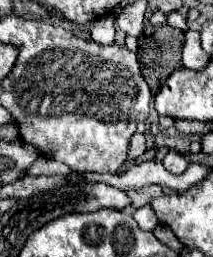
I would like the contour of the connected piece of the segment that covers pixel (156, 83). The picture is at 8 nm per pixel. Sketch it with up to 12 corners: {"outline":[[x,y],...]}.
{"outline":[[145,26],[139,36],[141,72],[155,96],[183,68],[185,32]]}

